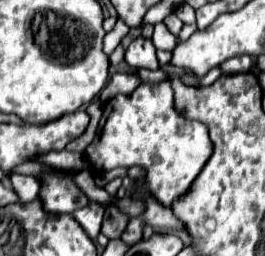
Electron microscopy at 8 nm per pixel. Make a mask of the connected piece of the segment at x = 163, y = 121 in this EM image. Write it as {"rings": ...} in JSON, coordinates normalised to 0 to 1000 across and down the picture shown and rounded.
{"rings":[[[619,313],[589,328],[528,328],[498,367],[438,367],[415,391],[415,438],[392,500],[325,578],[325,609],[340,617],[355,664],[502,648],[543,656],[547,723],[494,742],[483,762],[498,766],[513,746],[551,754],[589,773],[611,805],[642,813],[672,766],[709,758],[725,711],[792,625],[800,555],[785,539],[785,500],[762,477],[679,453],[679,438],[657,422],[649,328],[642,313]]]}

